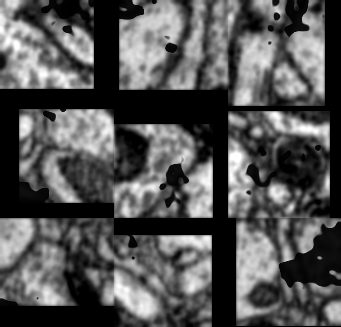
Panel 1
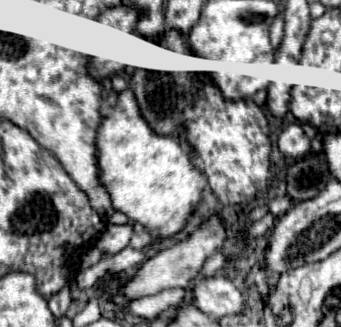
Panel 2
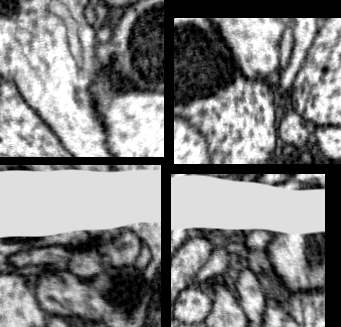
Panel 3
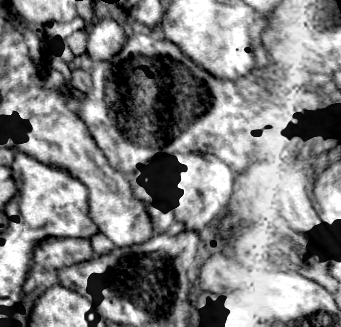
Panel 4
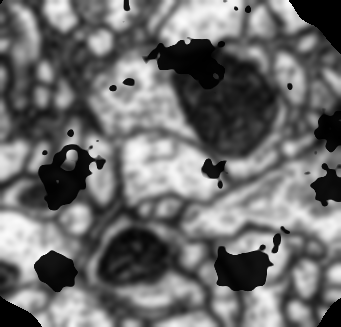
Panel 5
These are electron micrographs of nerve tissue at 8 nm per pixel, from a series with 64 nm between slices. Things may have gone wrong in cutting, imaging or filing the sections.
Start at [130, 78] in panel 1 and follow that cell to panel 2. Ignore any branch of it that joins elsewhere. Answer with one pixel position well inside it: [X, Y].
[151, 178]

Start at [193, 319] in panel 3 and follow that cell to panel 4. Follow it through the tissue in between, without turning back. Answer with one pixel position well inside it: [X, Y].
[221, 275]

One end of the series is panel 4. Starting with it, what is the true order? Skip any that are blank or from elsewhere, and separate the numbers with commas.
4, 5, 3, 2, 1

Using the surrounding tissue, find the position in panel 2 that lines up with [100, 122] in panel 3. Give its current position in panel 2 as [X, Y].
[113, 173]

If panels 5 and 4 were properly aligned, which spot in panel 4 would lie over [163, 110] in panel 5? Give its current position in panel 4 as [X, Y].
[208, 134]

